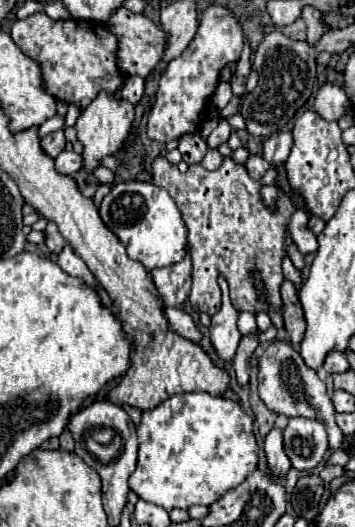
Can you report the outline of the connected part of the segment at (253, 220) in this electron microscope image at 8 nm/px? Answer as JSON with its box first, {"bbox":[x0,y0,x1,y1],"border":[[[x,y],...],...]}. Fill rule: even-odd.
{"bbox":[152,156,296,316],"border":[[[156,156],[152,162],[152,182],[160,188],[166,188],[168,194],[178,204],[182,218],[188,226],[188,246],[192,256],[192,292],[190,292],[190,304],[196,312],[206,312],[214,316],[220,310],[220,288],[218,288],[218,276],[222,274],[228,280],[230,286],[230,298],[236,310],[246,312],[268,312],[278,310],[282,312],[282,300],[280,300],[280,284],[284,282],[282,274],[282,258],[286,258],[286,230],[290,214],[296,210],[292,200],[284,194],[284,190],[278,188],[278,200],[276,210],[270,210],[264,206],[260,198],[262,186],[276,186],[276,168],[270,168],[262,180],[252,180],[246,172],[246,168],[238,162],[234,162],[230,156],[224,158],[222,166],[214,172],[202,168],[202,164],[188,166],[188,170],[182,174],[176,164],[170,164],[164,156]],[[254,278],[258,278],[264,284],[264,300],[258,296],[258,288],[254,286]]]}

